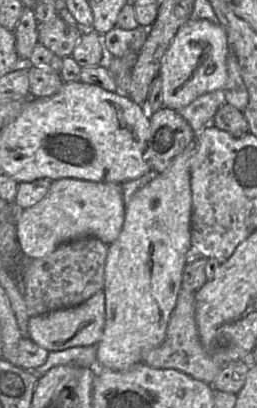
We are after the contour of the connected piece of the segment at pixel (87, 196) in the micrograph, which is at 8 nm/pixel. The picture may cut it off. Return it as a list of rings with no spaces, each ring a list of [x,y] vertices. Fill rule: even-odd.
[[[76,178],[54,179],[43,199],[19,211],[17,240],[22,252],[29,258],[44,257],[63,243],[87,236],[97,237],[108,245],[120,235],[124,216],[121,184]]]

